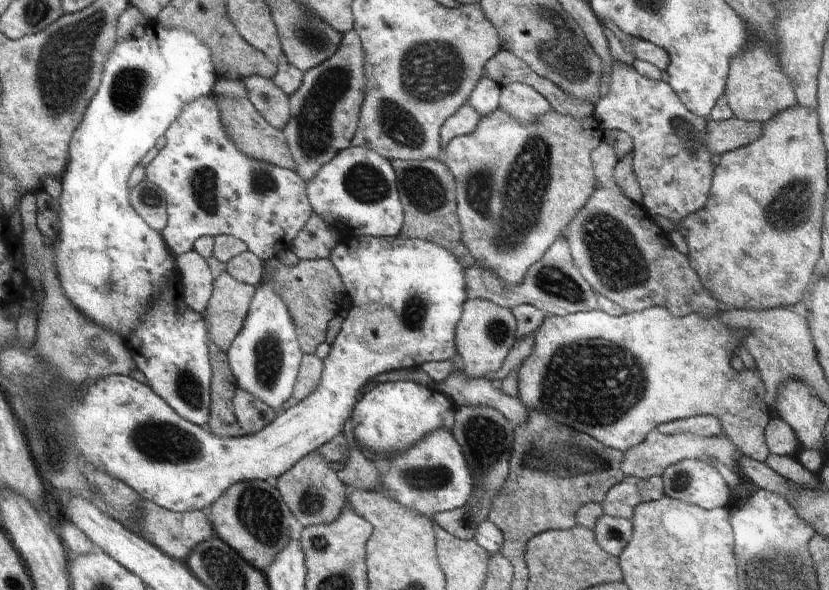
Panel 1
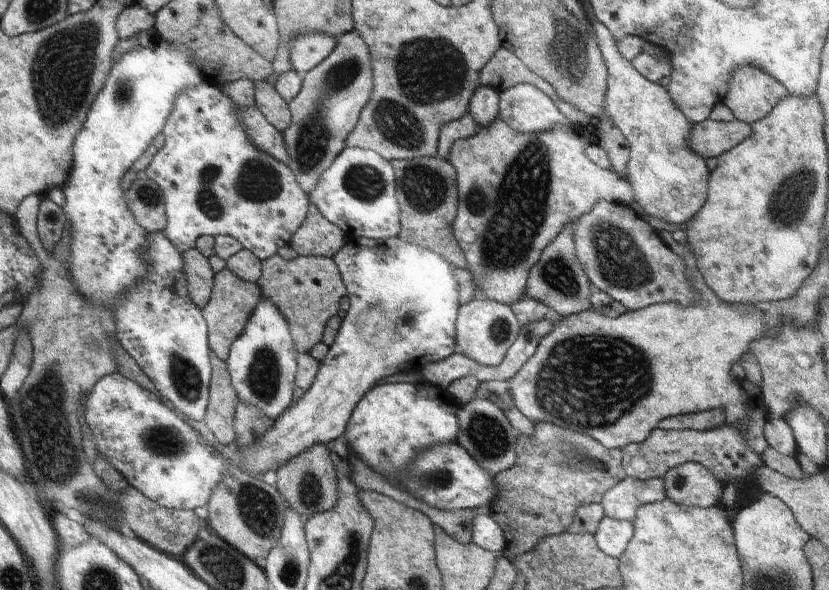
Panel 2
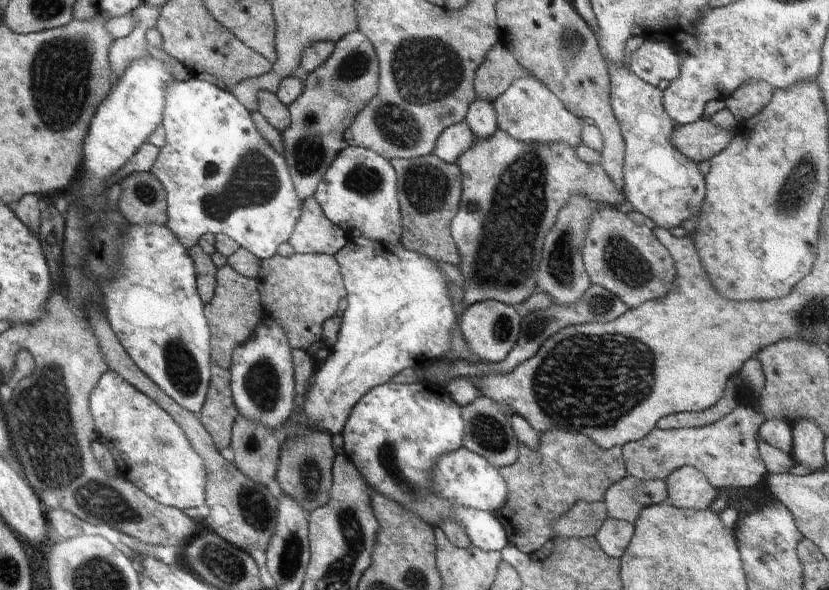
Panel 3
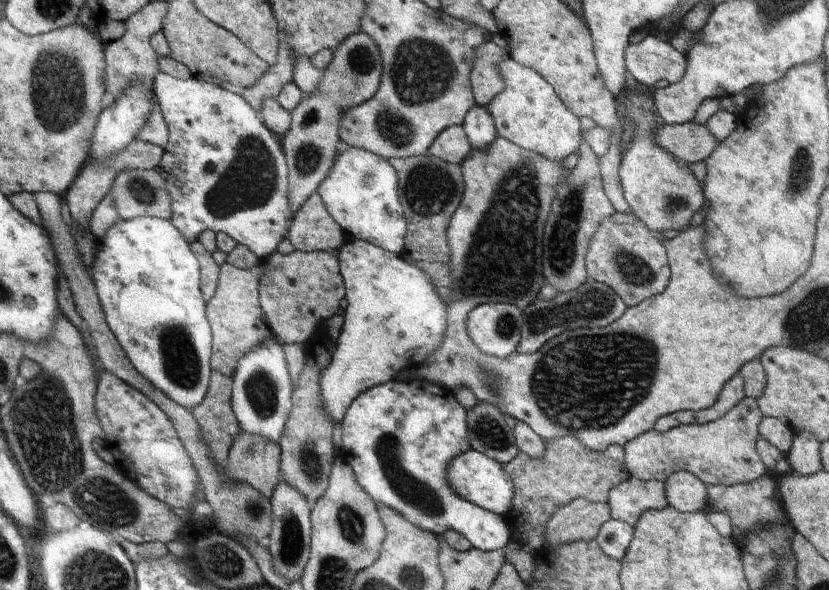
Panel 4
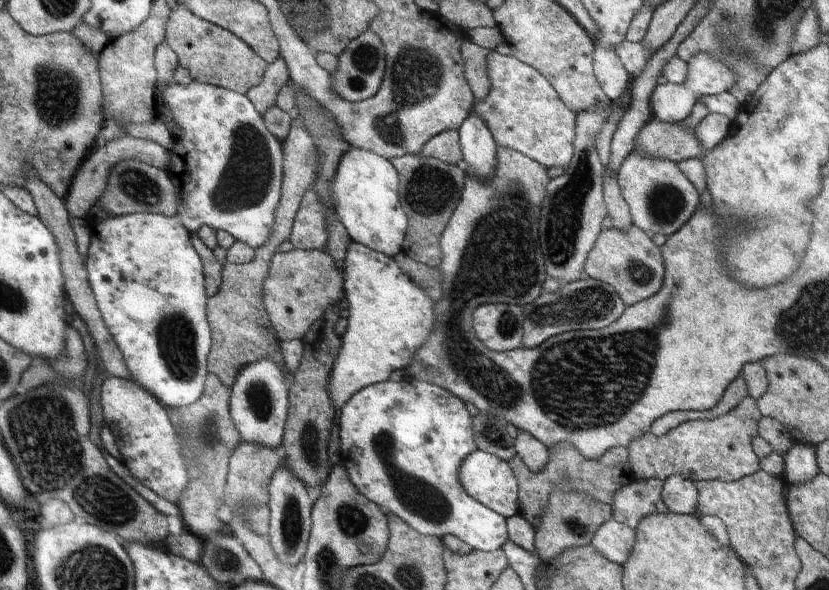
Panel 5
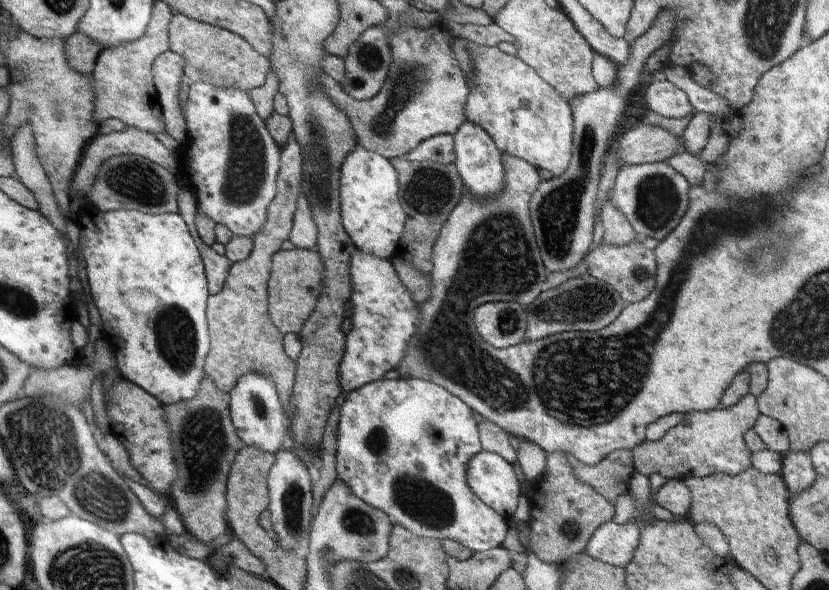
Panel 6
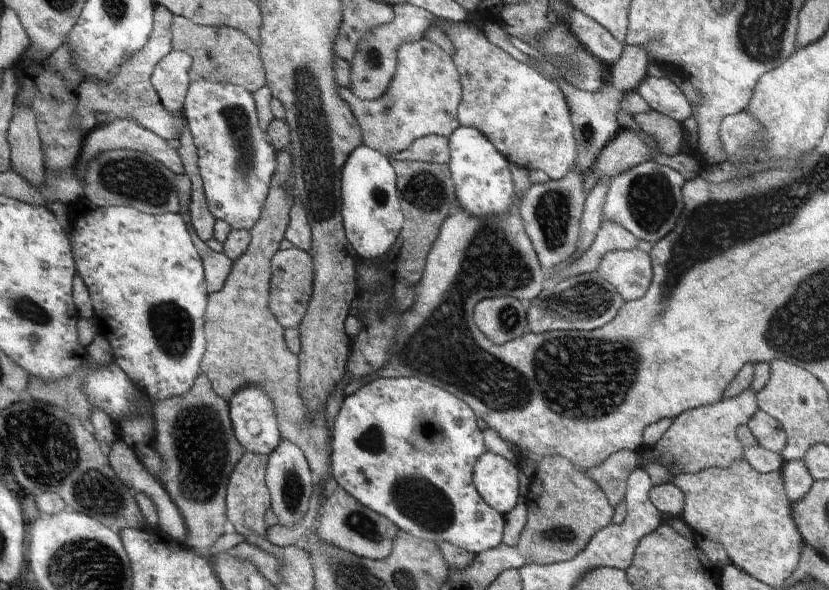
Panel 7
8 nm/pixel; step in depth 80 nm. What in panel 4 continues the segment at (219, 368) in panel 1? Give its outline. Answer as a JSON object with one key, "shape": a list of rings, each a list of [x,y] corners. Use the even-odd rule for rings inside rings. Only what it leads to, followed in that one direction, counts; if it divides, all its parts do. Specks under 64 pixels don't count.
{"shape":[[[212,370],[204,400],[191,410],[194,418],[198,421],[199,427],[202,429],[204,440],[211,450],[215,463],[223,470],[224,474],[226,474],[228,466],[231,444],[241,430],[231,407],[232,383],[232,377],[227,377],[218,371]]]}

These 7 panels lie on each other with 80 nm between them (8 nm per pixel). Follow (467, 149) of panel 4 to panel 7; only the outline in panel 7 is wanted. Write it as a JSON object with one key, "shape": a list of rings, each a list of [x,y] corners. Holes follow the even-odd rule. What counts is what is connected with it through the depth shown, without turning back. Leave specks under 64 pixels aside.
{"shape":[[[442,135],[423,136],[416,139],[405,151],[387,157],[399,161],[449,164],[449,140]]]}

